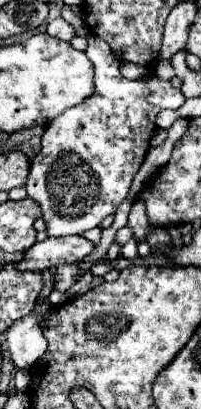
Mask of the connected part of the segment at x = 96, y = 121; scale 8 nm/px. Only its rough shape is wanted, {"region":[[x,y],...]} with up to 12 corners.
{"region":[[97,35],[95,95],[43,135],[25,183],[49,237],[127,197],[181,89],[123,79]]}

